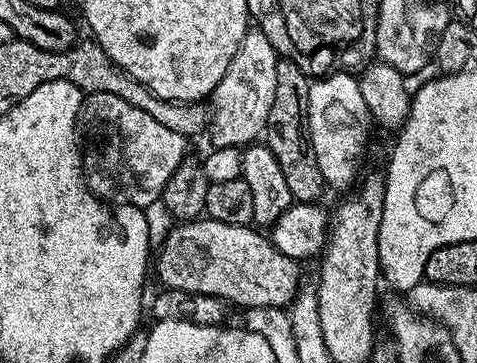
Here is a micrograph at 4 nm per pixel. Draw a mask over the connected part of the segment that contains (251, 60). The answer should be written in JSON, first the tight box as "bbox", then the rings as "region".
{"bbox":[209,28,279,148],"region":[[[257,28],[248,29],[225,76],[221,76],[221,84],[217,84],[215,91],[209,95],[209,102],[213,107],[209,114],[212,147],[246,148],[264,137],[269,108],[273,108],[273,92],[277,88],[279,59],[273,44],[269,44],[269,36],[265,36]]]}

